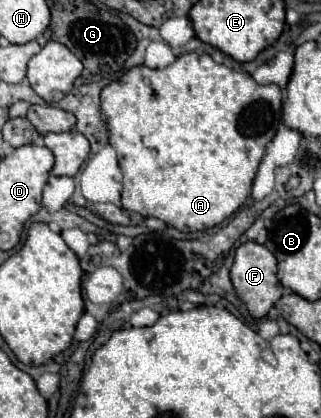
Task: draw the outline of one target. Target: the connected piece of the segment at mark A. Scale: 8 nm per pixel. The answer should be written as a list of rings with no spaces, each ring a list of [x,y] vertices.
[[[196,52],[178,56],[176,62],[166,68],[152,70],[144,64],[134,66],[126,74],[122,74],[120,80],[104,86],[100,98],[102,98],[102,116],[108,126],[108,140],[110,140],[110,146],[118,154],[118,164],[122,170],[122,208],[128,212],[138,212],[142,216],[154,216],[154,218],[178,228],[180,232],[198,232],[198,230],[218,226],[246,202],[246,198],[250,196],[250,190],[252,190],[252,180],[254,180],[260,160],[264,156],[264,148],[272,140],[272,136],[276,134],[276,128],[280,124],[280,108],[282,108],[282,90],[276,84],[260,86],[254,82],[254,78],[250,74],[236,72],[232,68],[226,68],[224,64],[216,64],[208,54],[198,56]]]

